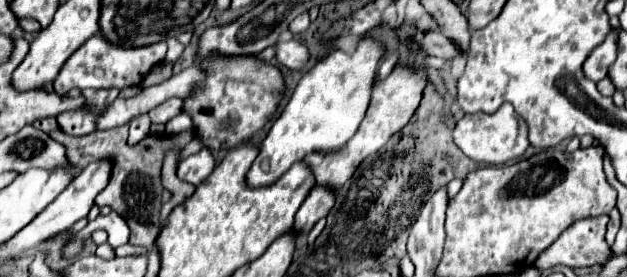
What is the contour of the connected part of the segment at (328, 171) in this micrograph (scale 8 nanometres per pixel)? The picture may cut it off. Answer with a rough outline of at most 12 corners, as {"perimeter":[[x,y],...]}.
{"perimeter":[[395,68],[375,82],[357,134],[303,162],[337,192],[409,122],[427,74]]}

